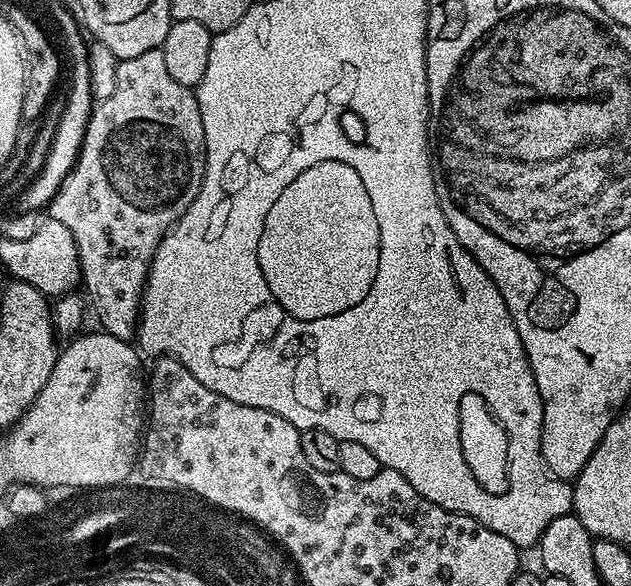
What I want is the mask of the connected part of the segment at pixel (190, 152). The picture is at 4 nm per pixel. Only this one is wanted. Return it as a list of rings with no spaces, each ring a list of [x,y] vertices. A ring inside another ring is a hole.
[[[158,49],[139,53],[139,57],[122,59],[115,69],[115,89],[111,97],[100,100],[89,114],[85,139],[81,142],[81,151],[77,154],[77,163],[71,173],[63,181],[56,197],[49,202],[48,214],[55,221],[67,225],[71,229],[71,237],[75,237],[75,245],[81,262],[81,283],[89,294],[89,303],[97,314],[100,330],[106,331],[111,337],[132,340],[139,331],[139,316],[141,314],[141,300],[144,296],[149,277],[149,266],[157,255],[157,247],[164,241],[165,234],[173,230],[173,226],[183,217],[183,213],[197,199],[202,183],[205,182],[205,119],[199,113],[199,101],[194,88],[179,85],[175,77],[167,69],[163,61],[163,53]]]

